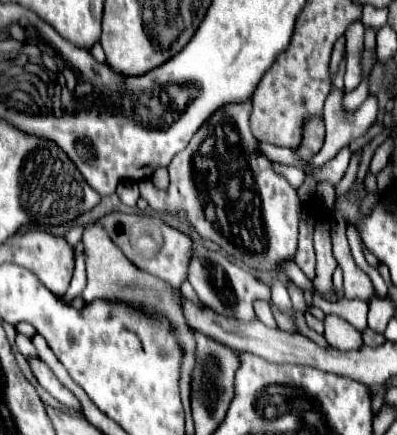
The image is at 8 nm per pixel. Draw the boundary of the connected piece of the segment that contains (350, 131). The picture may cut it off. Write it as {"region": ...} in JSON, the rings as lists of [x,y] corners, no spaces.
{"region":[[[336,89],[328,95],[324,105],[326,123],[324,149],[312,161],[308,161],[308,169],[304,173],[322,167],[324,163],[328,163],[328,159],[334,159],[342,147],[346,147],[352,139],[358,139],[372,127],[378,113],[378,101],[374,97],[368,97],[354,113],[346,115],[342,111],[342,97],[344,93]]]}

